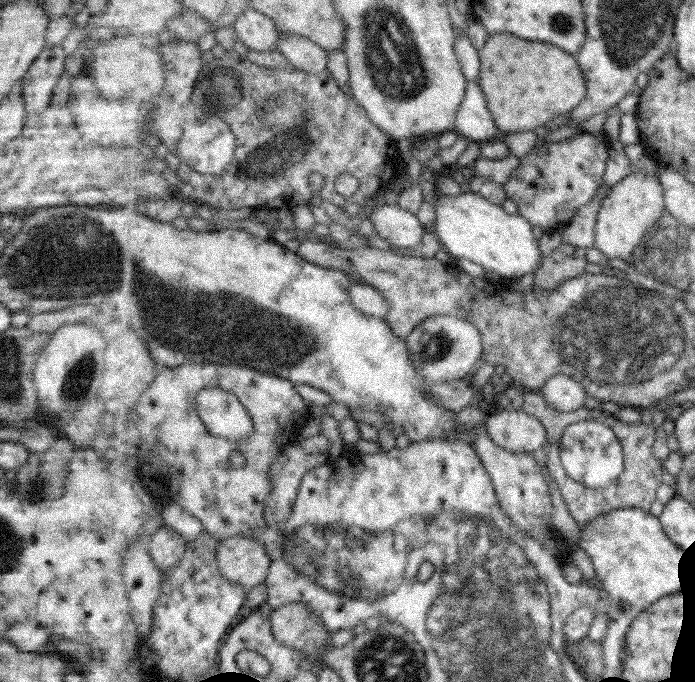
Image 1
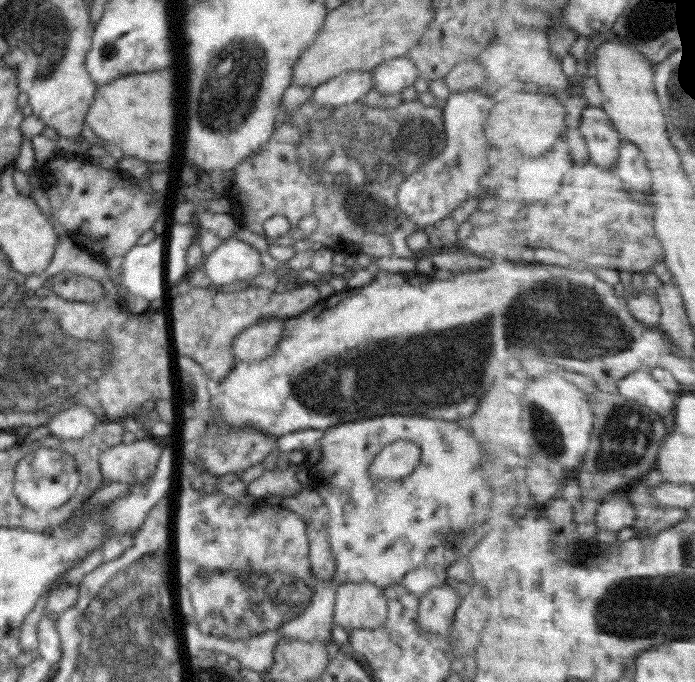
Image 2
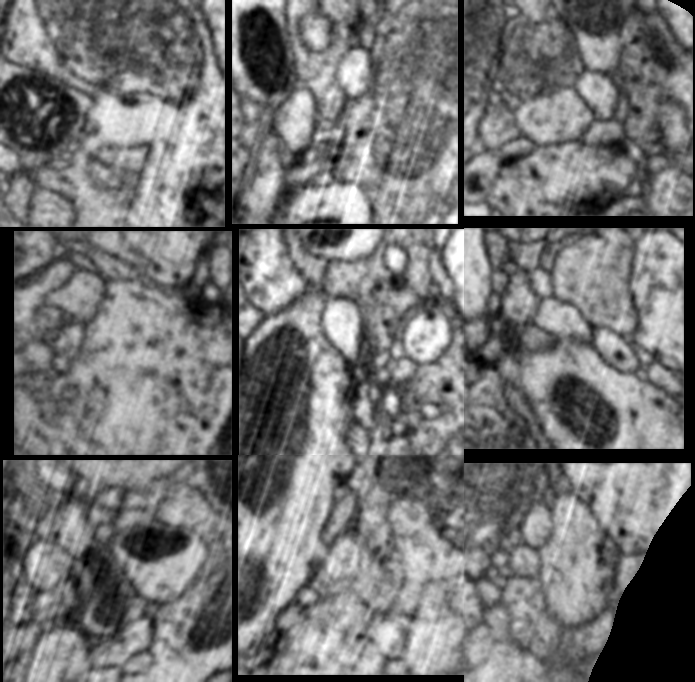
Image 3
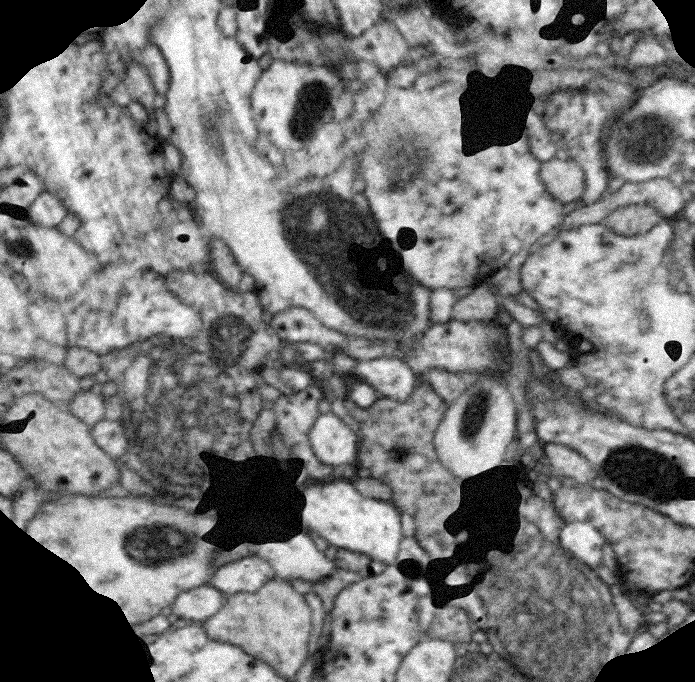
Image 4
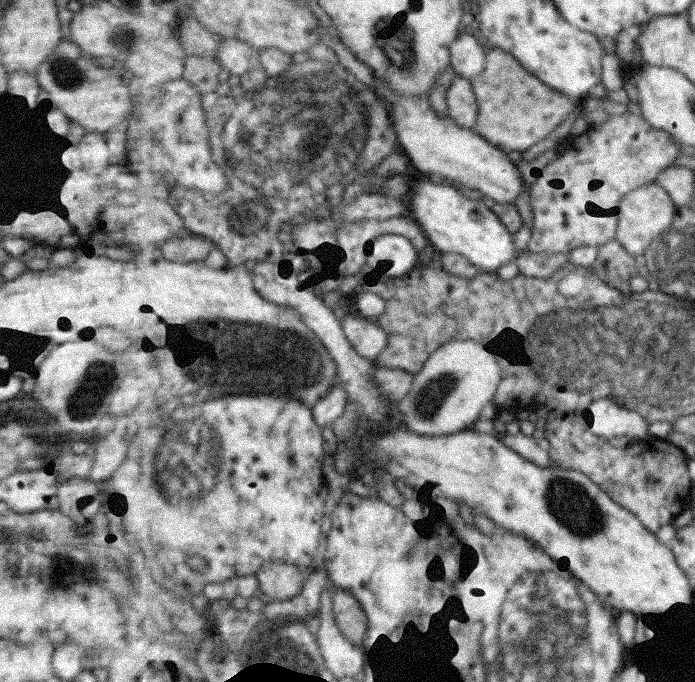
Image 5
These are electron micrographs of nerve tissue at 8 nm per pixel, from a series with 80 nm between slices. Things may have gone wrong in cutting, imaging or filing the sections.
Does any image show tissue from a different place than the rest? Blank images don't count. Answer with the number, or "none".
none

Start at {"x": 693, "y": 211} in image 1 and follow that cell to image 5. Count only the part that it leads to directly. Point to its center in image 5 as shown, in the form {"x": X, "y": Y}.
{"x": 677, "y": 181}

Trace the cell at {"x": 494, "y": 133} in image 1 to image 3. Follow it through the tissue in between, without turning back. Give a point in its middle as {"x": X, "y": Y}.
{"x": 561, "y": 320}

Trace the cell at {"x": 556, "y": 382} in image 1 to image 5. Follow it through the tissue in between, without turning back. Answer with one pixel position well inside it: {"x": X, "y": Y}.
{"x": 604, "y": 419}

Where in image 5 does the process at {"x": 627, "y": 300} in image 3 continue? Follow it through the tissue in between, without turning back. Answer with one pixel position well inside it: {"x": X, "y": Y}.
{"x": 514, "y": 112}

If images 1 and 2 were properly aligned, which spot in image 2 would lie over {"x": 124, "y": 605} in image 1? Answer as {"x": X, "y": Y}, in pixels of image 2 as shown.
{"x": 480, "y": 659}

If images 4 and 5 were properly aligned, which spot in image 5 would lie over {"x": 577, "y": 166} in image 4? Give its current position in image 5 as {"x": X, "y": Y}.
{"x": 275, "y": 603}

